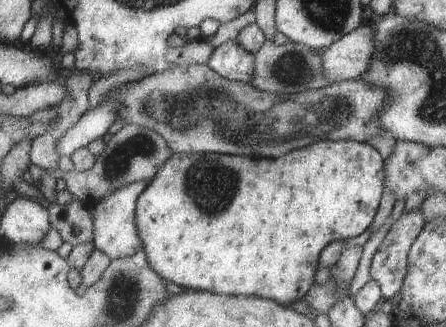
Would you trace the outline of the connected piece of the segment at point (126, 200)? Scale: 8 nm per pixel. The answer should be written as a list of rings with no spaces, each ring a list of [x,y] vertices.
[[[149,181],[129,183],[89,207],[91,217],[93,217],[93,237],[96,248],[105,253],[112,261],[117,258],[132,257],[135,253],[143,250],[135,217],[137,199],[145,191],[147,185],[149,185]]]

